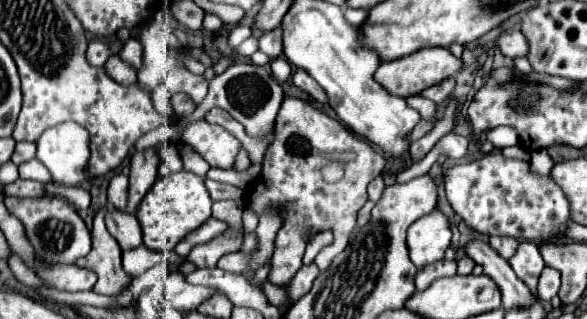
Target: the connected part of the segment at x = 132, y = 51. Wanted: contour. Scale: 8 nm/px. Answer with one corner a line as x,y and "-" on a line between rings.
130,37
126,43
124,43
124,47
120,49
120,59
122,61
126,61
126,63
130,63
132,67
140,67
142,65
142,43
138,41
138,39
134,39
134,37

